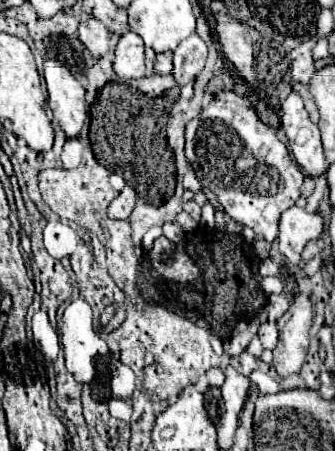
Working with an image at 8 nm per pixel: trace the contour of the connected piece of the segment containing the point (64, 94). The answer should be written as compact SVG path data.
M45 60L43 66L53 116L59 118L59 124L69 138L79 136L87 116L85 88L65 64L59 64L59 60Z

